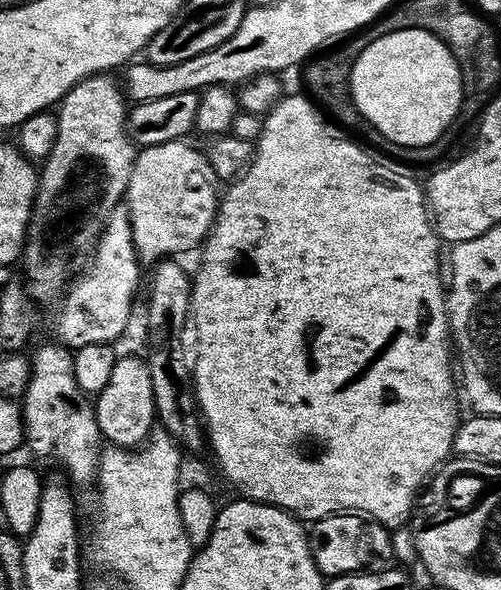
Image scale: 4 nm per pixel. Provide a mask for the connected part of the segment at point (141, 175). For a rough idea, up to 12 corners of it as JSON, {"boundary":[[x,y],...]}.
{"boundary":[[188,141],[141,148],[126,192],[142,263],[204,243],[218,178]]}

